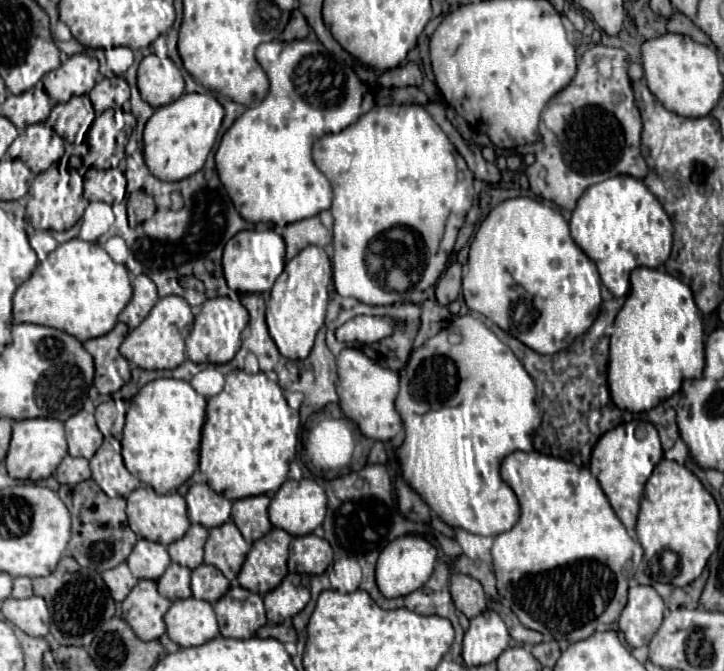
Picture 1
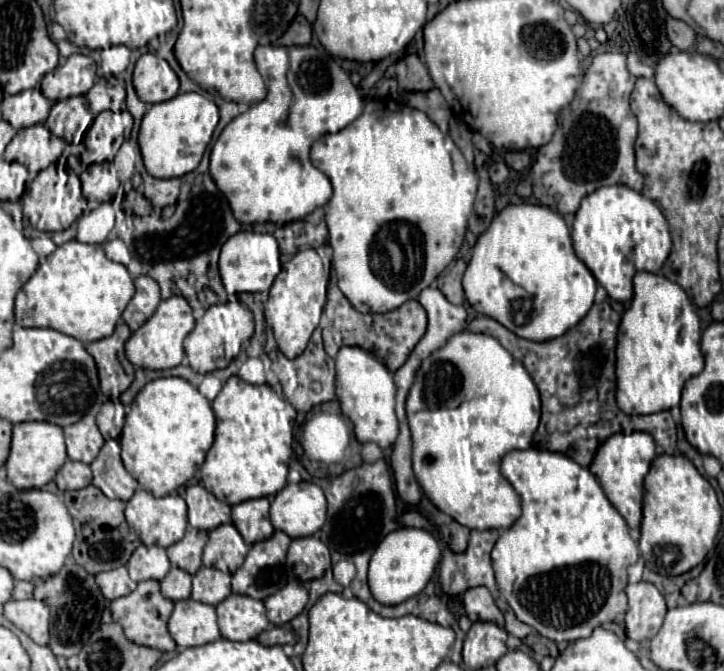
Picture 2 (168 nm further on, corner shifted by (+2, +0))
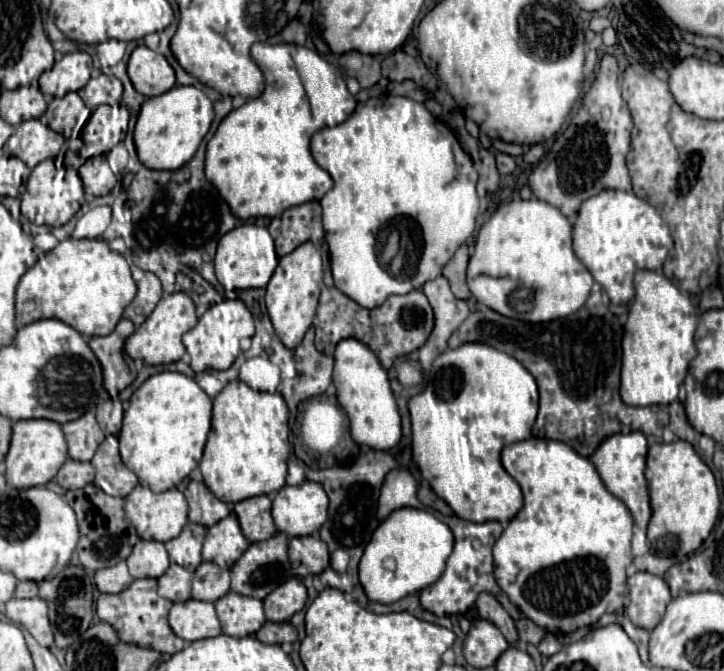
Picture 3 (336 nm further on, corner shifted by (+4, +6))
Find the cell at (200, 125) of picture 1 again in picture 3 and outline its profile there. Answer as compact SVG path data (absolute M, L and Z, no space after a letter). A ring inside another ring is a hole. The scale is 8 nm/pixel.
M175 86L173 90L147 98L135 124L135 148L139 160L153 170L179 170L193 158L213 120L213 102L195 86Z

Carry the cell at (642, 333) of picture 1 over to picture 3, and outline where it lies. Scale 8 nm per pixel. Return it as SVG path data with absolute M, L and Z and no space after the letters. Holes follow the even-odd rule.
M639 270L635 274L635 300L623 334L621 398L625 404L651 406L677 400L689 362L697 354L693 342L697 321L690 298L683 296L671 280L651 270Z

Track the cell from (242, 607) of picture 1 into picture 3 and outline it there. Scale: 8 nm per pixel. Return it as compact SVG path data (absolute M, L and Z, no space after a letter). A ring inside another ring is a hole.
M229 592L215 602L215 610L221 620L221 630L227 636L251 636L265 624L263 602L251 596Z

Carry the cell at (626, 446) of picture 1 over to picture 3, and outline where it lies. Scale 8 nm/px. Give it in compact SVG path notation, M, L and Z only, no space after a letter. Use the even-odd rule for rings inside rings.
M629 432L629 434L613 434L607 440L601 442L601 446L591 456L591 462L595 464L601 480L605 482L607 490L625 502L629 512L633 514L635 524L645 530L651 518L651 504L649 504L649 490L647 480L643 476L645 472L645 456L647 456L647 440L641 432Z

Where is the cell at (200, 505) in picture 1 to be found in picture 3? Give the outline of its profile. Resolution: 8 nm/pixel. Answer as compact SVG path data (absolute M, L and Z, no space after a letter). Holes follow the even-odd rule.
M191 480L185 490L185 498L189 502L189 520L195 524L209 528L229 514L229 506L215 498L203 482Z

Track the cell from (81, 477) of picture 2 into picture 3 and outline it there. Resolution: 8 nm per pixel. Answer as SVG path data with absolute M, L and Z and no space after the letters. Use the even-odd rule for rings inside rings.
M67 460L59 474L57 474L57 484L65 490L77 490L77 488L83 488L87 484L91 484L95 478L95 470L89 462L79 462L79 460Z

